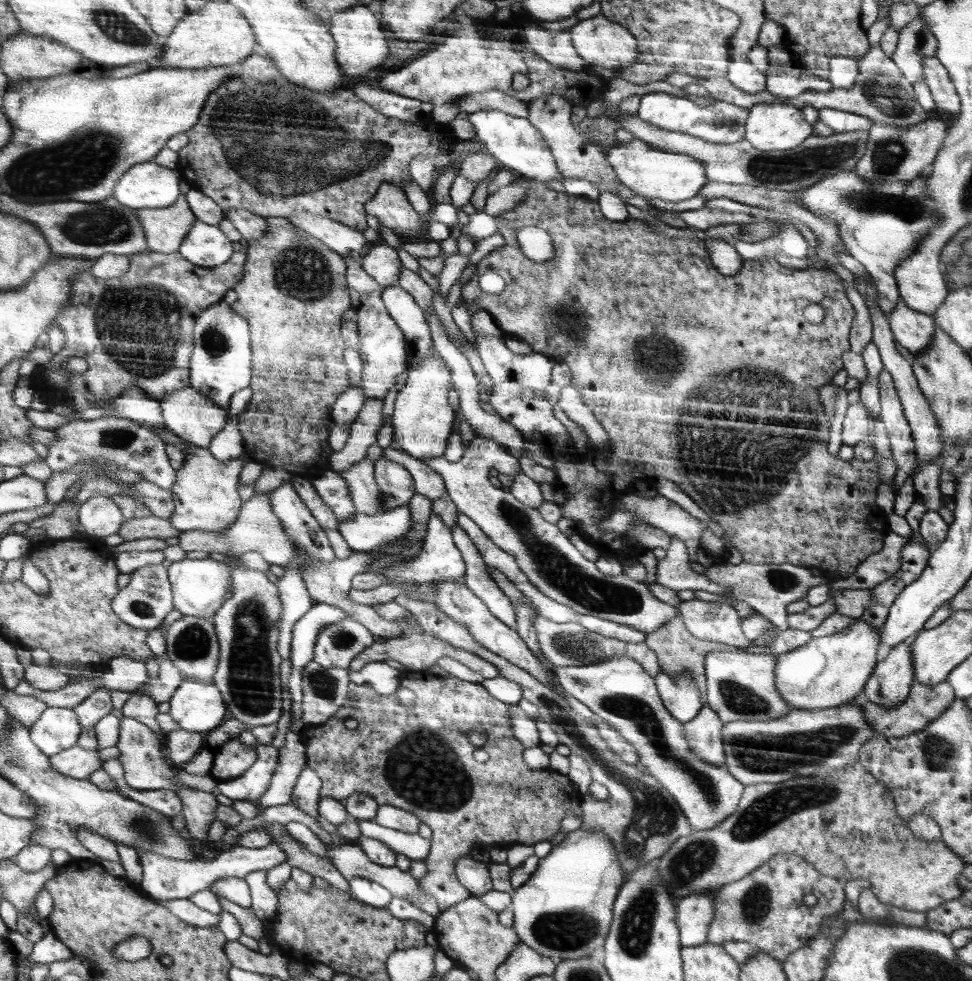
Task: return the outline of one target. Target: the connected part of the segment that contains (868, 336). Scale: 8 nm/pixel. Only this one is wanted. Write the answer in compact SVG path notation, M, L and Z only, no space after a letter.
M845 283L845 286L847 286L848 297L856 310L850 334L851 351L861 354L864 347L872 340L873 324L865 300L850 284Z

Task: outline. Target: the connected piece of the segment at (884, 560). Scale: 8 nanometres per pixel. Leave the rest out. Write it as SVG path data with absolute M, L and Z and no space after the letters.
M893 531L883 540L880 552L863 560L853 577L829 581L829 593L833 590L870 589L884 582L899 571L904 545L909 541Z

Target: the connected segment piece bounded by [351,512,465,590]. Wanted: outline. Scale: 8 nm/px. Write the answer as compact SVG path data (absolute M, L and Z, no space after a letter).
M431 512L426 532L424 544L416 558L408 562L401 562L401 564L393 564L386 570L356 574L352 577L351 588L370 590L377 586L390 584L390 582L424 584L438 579L459 579L465 574L465 562L461 552L454 544L451 529L445 525L445 522L442 522L441 518L438 518L437 514Z

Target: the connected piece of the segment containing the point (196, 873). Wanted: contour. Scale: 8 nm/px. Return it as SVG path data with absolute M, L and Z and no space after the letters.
M271 843L264 848L246 848L239 845L224 851L214 860L208 861L198 858L194 861L181 861L164 855L148 851L143 854L144 877L142 889L156 900L176 900L176 898L190 898L201 890L213 888L213 882L226 877L244 878L247 874L257 870L270 870L277 864L287 862L287 852L279 844Z

